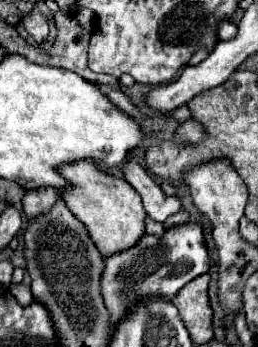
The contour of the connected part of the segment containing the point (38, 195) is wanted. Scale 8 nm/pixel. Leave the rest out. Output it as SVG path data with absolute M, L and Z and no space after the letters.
M40 188L40 190L32 190L22 198L24 204L24 214L30 220L36 220L38 216L44 216L54 200L58 200L58 192L54 188Z

